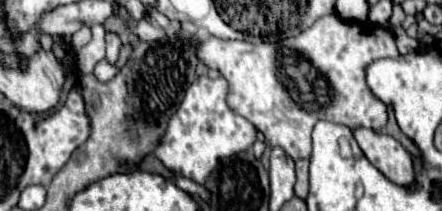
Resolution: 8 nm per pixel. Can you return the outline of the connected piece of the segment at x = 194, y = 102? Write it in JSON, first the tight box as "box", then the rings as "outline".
{"box":[156,76,256,184],"outline":[[[198,76],[190,84],[182,104],[170,118],[168,130],[156,150],[158,160],[168,170],[204,184],[206,178],[212,174],[212,162],[252,148],[252,144],[256,142],[256,128],[226,106],[226,88],[228,86],[224,78],[212,80],[208,76]]]}

